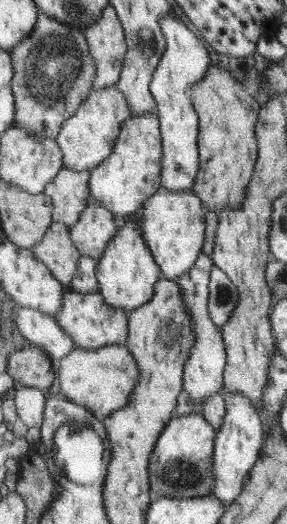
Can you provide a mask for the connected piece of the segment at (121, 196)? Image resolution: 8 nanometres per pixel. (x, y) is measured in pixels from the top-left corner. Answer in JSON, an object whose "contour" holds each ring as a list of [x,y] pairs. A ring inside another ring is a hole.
{"contour":[[[156,110],[131,116],[123,122],[121,134],[110,157],[91,170],[91,197],[110,209],[120,223],[139,213],[147,200],[162,187],[163,134]]]}

